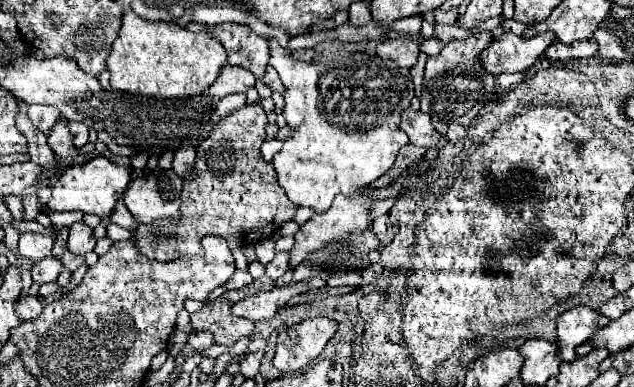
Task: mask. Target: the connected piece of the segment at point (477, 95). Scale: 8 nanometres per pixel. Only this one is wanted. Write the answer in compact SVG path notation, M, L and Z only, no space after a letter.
M482 31L478 37L470 37L466 41L450 41L448 45L444 45L438 57L428 59L420 95L420 109L424 113L444 123L458 123L462 127L468 127L472 123L472 115L480 115L478 111L484 111L484 107L492 103L492 97L496 97L494 77L486 71L480 71L480 63L476 63L476 55L490 41L492 35L488 31Z

